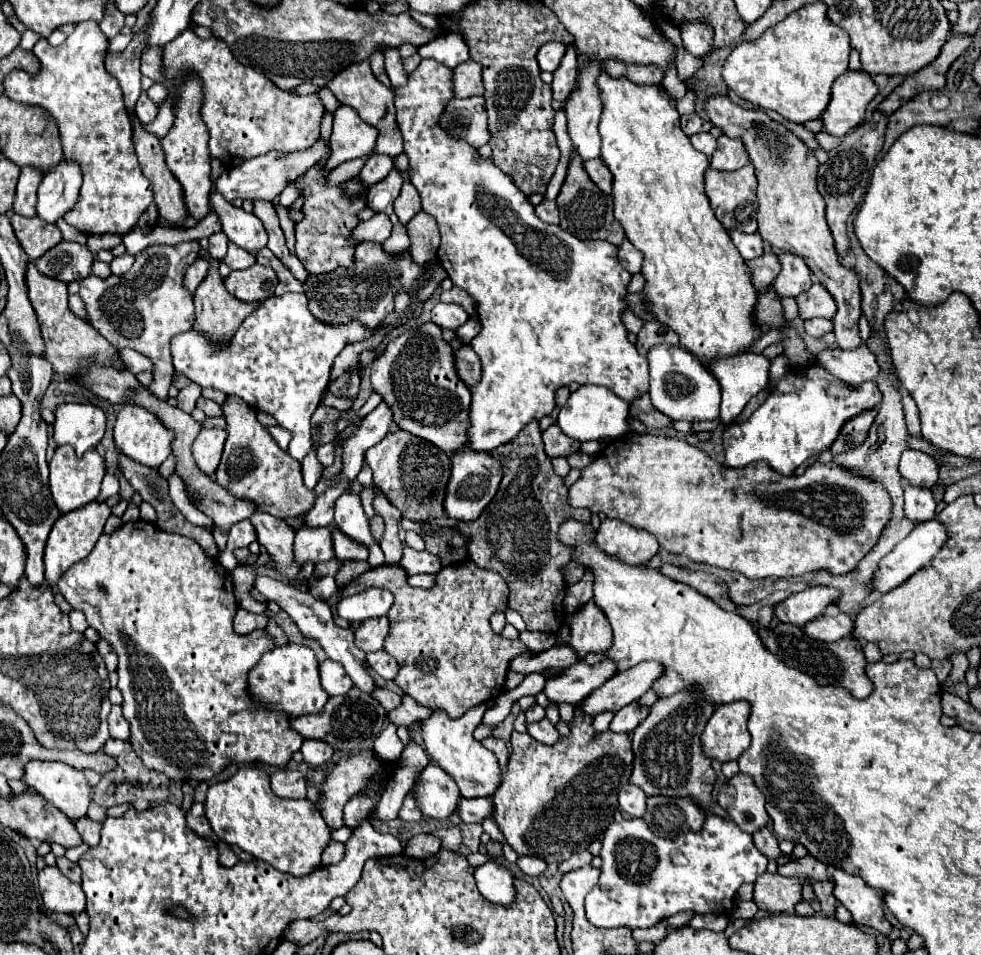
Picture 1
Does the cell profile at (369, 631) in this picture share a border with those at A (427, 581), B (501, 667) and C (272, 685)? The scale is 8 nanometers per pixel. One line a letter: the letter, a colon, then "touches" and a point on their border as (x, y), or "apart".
A: apart
B: touches (388, 632)
C: apart

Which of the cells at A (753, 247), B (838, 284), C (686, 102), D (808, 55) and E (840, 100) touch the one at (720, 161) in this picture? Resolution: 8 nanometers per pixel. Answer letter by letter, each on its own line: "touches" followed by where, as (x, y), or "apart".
A: apart
B: touches (742, 142)
C: apart
D: apart
E: apart

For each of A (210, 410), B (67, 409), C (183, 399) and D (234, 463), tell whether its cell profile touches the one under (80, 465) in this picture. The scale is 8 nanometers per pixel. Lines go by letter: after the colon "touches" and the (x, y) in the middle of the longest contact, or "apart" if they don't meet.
A: apart
B: touches (74, 449)
C: apart
D: apart

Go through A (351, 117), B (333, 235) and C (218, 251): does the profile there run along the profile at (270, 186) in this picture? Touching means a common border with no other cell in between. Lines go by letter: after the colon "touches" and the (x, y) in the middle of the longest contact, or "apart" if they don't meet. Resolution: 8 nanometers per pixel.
A: touches (330, 150)
B: touches (304, 173)
C: apart

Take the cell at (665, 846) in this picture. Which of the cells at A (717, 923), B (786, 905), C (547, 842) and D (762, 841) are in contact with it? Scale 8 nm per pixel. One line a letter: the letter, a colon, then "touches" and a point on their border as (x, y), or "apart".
A: touches (711, 912)
B: touches (759, 874)
C: touches (606, 829)
D: touches (758, 848)

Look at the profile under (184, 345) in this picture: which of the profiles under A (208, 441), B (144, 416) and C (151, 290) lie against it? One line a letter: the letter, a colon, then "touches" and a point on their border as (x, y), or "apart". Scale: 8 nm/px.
A: apart
B: apart
C: touches (170, 349)

